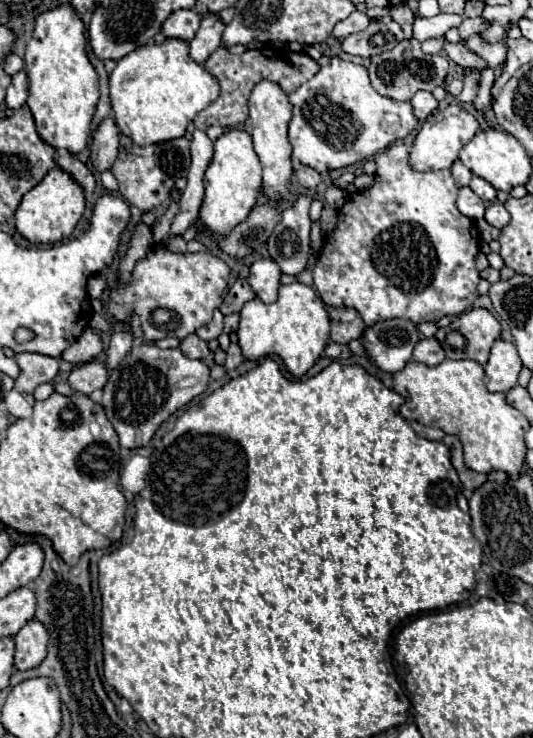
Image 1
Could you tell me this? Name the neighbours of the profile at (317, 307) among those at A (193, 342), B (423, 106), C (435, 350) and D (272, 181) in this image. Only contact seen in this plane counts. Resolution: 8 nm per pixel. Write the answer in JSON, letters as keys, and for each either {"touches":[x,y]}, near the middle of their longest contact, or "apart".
{"A":"apart","B":"apart","C":"apart","D":"apart"}

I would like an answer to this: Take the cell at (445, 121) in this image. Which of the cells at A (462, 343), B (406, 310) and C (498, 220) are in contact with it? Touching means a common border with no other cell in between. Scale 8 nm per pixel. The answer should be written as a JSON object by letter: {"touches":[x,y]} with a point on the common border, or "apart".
{"A":"apart","B":{"touches":[422,170]},"C":"apart"}

